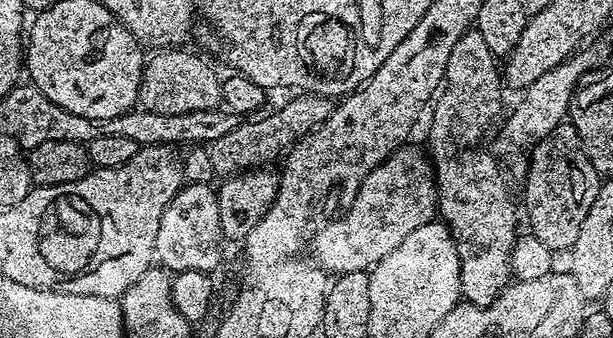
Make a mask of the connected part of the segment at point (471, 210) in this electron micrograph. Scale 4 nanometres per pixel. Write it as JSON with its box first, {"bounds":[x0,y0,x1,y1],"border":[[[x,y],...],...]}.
{"bounds":[430,30,520,306],"border":[[[476,30],[465,32],[456,46],[452,46],[451,57],[446,63],[446,85],[437,97],[434,121],[430,124],[435,156],[432,164],[439,176],[437,215],[454,237],[461,264],[461,295],[467,303],[480,306],[490,305],[511,283],[514,242],[520,232],[518,216],[505,188],[494,177],[496,164],[489,155],[454,161],[450,160],[450,152],[457,150],[458,136],[464,135],[469,128],[484,127],[501,110],[504,84],[494,64],[496,58],[492,50],[488,50],[484,34]]]}

